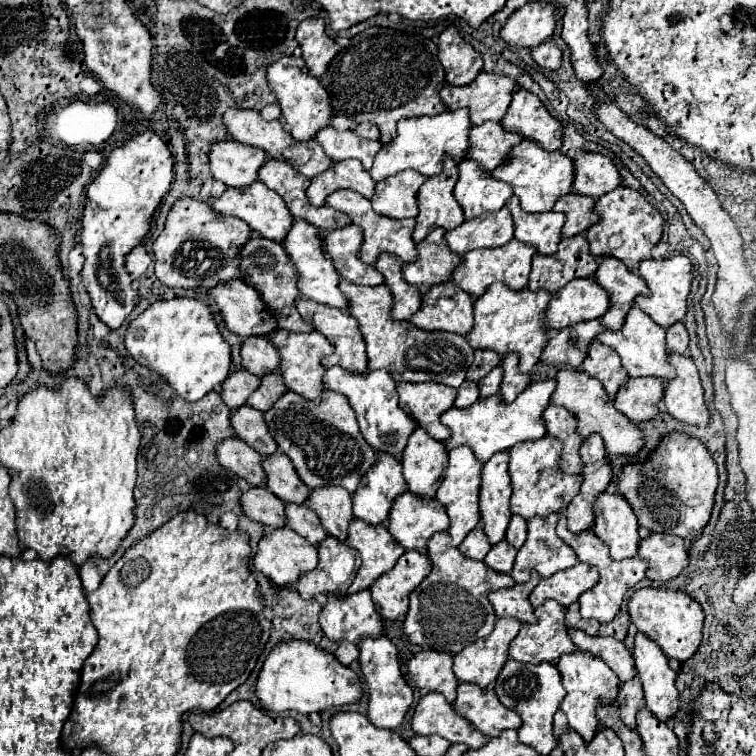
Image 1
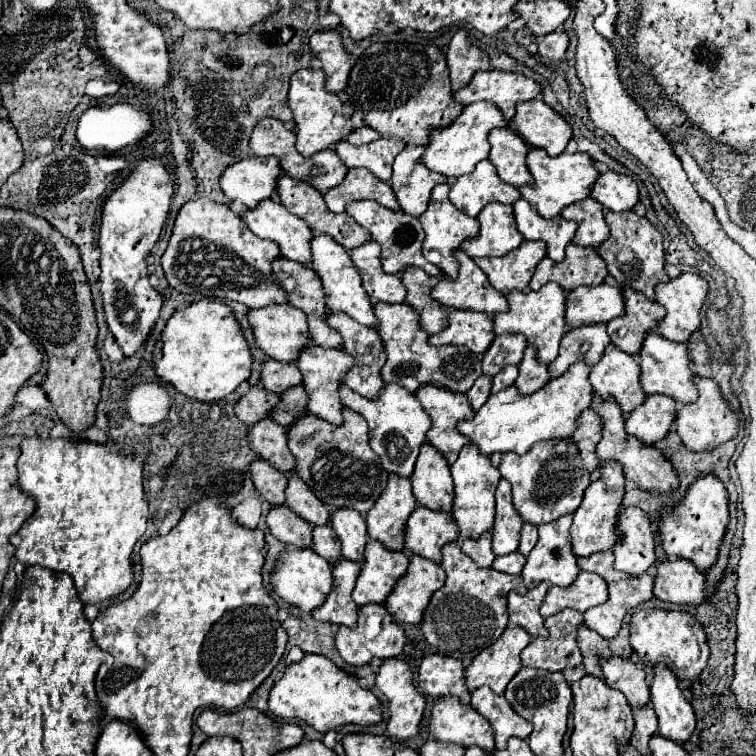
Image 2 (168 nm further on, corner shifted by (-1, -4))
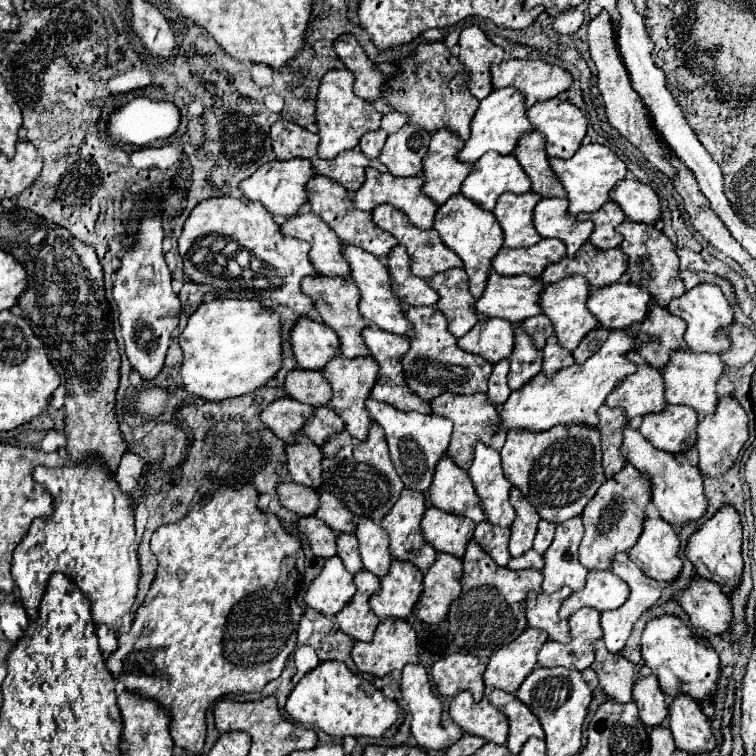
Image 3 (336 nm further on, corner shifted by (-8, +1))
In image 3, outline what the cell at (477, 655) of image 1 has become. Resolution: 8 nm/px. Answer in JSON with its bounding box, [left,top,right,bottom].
[485,628,545,694]

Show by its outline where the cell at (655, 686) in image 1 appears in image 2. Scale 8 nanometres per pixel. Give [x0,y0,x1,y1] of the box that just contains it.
[650,665,696,743]

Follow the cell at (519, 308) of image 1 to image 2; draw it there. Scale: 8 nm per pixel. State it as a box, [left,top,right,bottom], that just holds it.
[492,283,566,363]

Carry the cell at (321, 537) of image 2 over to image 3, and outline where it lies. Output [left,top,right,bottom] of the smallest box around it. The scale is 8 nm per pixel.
[337,534,363,574]

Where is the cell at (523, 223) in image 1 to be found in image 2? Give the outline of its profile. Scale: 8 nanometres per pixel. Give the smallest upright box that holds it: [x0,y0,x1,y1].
[514,199,576,261]

